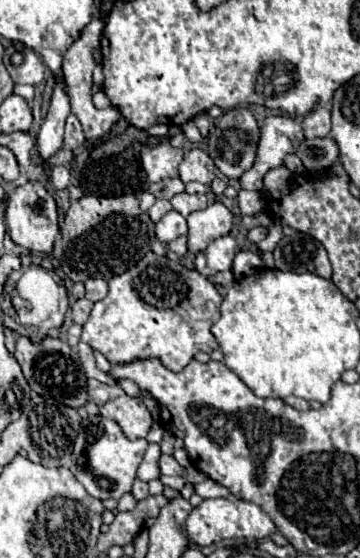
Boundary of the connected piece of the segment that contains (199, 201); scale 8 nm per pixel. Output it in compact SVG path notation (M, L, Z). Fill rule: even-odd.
M186 192L176 194L170 202L172 202L172 208L178 210L182 216L188 216L190 212L196 212L196 210L202 210L202 208L208 206L208 200L206 200L204 194L192 196L192 194L186 194Z

